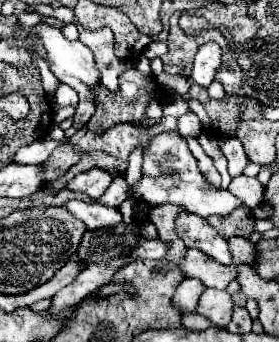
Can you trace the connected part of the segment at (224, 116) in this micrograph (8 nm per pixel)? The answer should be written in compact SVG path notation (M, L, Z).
M191 85L189 93L185 95L185 99L199 99L203 103L203 107L209 113L209 119L213 123L217 123L215 127L215 137L221 137L223 133L235 135L235 127L239 121L251 121L251 119L263 119L261 115L261 103L257 103L255 99L249 97L241 97L241 95L225 95L223 99L215 101L207 95L205 87L199 85Z

